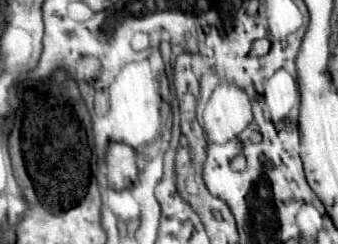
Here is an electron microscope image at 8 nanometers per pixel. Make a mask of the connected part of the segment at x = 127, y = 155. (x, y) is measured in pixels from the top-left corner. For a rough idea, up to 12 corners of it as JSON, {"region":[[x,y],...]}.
{"region":[[110,143],[108,185],[126,189],[138,177],[136,151]]}

